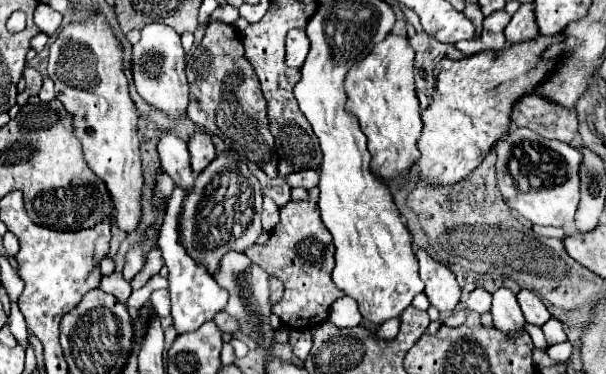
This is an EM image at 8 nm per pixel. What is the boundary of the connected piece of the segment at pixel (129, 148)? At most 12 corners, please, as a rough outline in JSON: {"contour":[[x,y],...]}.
{"contour":[[103,16],[51,44],[55,96],[75,116],[115,222],[141,216],[137,110]]}

